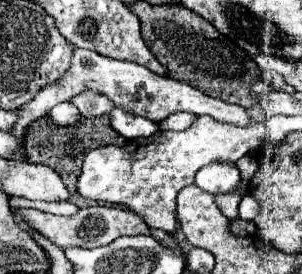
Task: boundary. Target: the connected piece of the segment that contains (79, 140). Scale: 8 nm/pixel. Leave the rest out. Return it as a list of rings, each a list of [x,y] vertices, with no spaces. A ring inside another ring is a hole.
[[[100,116],[100,118],[86,118],[82,120],[80,126],[72,126],[72,128],[56,128],[52,124],[48,124],[44,118],[32,122],[24,134],[24,146],[28,148],[28,156],[32,162],[50,166],[52,170],[56,170],[60,174],[60,178],[64,178],[66,188],[70,192],[70,202],[78,204],[80,208],[88,208],[94,206],[96,202],[80,198],[80,194],[76,192],[76,178],[80,176],[82,170],[82,160],[90,150],[102,148],[102,146],[126,146],[126,138],[120,136],[112,126],[110,126],[110,118],[108,116]]]

